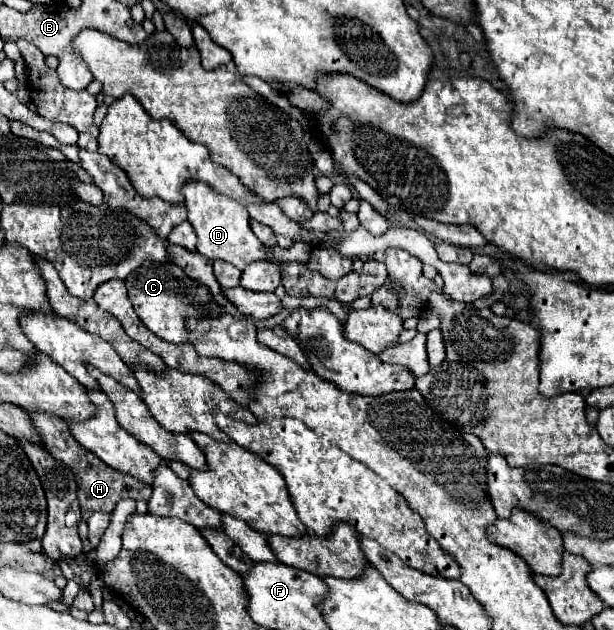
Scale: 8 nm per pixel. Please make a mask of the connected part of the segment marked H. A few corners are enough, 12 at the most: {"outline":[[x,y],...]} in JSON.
{"outline":[[29,413],[45,449],[77,479],[83,519],[151,487],[81,447],[69,425]]}

